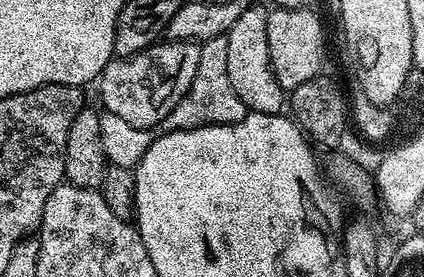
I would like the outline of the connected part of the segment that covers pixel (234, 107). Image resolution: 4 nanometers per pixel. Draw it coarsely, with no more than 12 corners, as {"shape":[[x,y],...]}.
{"shape":[[227,36],[200,44],[190,90],[159,135],[237,124],[249,110],[226,70]]}

